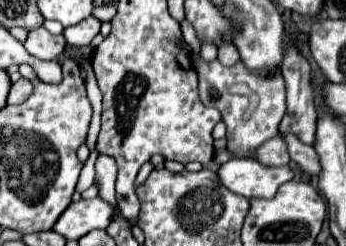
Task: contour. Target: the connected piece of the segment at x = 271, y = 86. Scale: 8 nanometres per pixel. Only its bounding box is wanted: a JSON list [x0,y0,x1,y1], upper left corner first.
[193,53,285,157]

